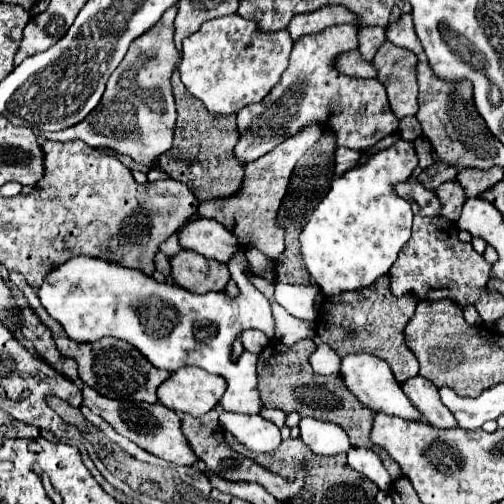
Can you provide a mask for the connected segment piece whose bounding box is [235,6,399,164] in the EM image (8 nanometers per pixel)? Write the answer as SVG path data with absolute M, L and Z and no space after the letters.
M325 6L317 12L299 14L291 20L287 30L293 42L299 38L301 40L293 46L287 70L283 72L277 86L259 104L245 106L237 114L241 136L235 154L245 164L267 154L285 138L295 136L309 122L319 122L323 128L331 128L337 136L337 146L351 150L371 148L381 138L397 132L399 120L389 108L385 88L377 80L351 78L335 70L337 54L345 54L357 48L357 28L351 24L357 26L357 16L343 6Z

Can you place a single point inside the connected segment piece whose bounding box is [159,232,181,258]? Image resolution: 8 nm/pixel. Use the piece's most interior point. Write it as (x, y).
(170, 247)

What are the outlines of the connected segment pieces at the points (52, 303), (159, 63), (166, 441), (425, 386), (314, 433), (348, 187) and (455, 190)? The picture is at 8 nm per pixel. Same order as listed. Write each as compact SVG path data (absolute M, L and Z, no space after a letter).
M75 256L47 274L37 296L43 308L63 326L65 334L71 340L97 342L105 336L113 336L141 350L141 354L145 354L155 368L175 372L183 366L197 366L207 370L209 374L219 374L227 382L227 390L219 406L225 412L259 414L263 402L257 390L257 372L255 372L257 360L249 360L251 354L247 352L241 356L241 360L233 360L233 340L247 328L259 328L263 334L275 336L275 324L273 324L275 320L273 320L270 302L252 283L251 288L239 288L239 290L240 294L235 298L229 298L223 292L207 292L201 296L201 294L187 292L177 284L169 284L169 282L159 284L139 270L115 266L105 260L97 260L89 256Z
M177 6L169 8L149 32L139 36L129 46L127 58L123 58L123 62L107 82L103 102L99 102L99 106L81 121L79 126L71 126L67 130L58 132L33 130L34 134L60 142L80 139L86 144L95 144L95 146L111 148L119 154L127 154L135 162L147 168L155 168L157 160L171 150L175 120L177 120L175 100L169 82L179 62L179 52L173 42L175 14L177 14Z
M83 386L83 404L99 414L101 418L105 418L121 436L129 438L131 442L135 442L139 448L167 460L179 466L191 466L197 462L195 452L191 450L187 438L181 432L181 418L177 412L165 408L163 404L143 404L143 402L125 402L125 400L111 400L105 398L101 394L97 394L93 388Z
M415 376L415 378L409 378L407 382L401 384L403 392L407 394L407 398L419 406L423 418L437 426L437 428L457 428L457 422L455 422L455 416L441 404L439 400L439 392L437 388L427 380L427 378L421 378L421 376Z
M301 418L301 440L315 452L315 454L346 453L351 444L347 434L341 430L339 424L323 422L317 418Z
M397 140L391 148L377 152L375 156L369 158L369 162L361 168L351 168L343 176L335 178L331 182L331 190L319 202L315 212L311 214L307 226L303 228L299 240L301 240L301 250L305 258L305 266L313 278L313 282L319 284L321 292L325 296L335 296L347 290L359 290L369 284L373 284L379 276L387 274L393 262L397 260L399 250L405 246L405 242L411 236L411 206L407 200L399 198L393 190L395 184L405 182L413 168L417 166L417 154L413 142L407 140Z
M453 180L453 182L443 184L443 186L439 186L439 188L435 190L435 194L437 194L439 202L441 202L441 214L443 214L445 218L457 222L459 216L461 216L461 208L463 208L463 204L465 204L465 200L467 200L465 190L459 188L459 182Z

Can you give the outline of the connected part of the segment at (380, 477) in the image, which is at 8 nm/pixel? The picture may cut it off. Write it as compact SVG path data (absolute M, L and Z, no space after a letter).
M351 448L347 452L349 456L349 466L361 474L365 474L379 490L389 490L391 488L391 476L387 474L385 466L381 464L379 456L373 454L369 448Z

